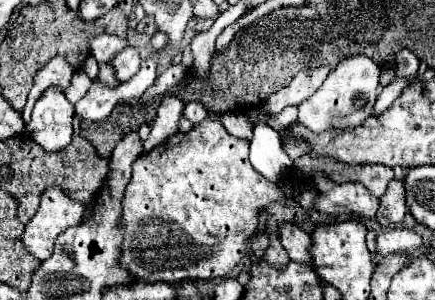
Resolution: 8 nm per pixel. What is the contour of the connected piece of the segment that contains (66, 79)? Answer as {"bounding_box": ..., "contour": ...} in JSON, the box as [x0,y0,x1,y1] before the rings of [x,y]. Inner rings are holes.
{"bounding_box":[22,56,74,124],"contour":[[[56,56],[50,60],[50,64],[46,64],[34,78],[34,86],[28,94],[28,102],[22,110],[22,118],[28,124],[30,122],[30,112],[34,108],[34,102],[40,98],[40,94],[50,88],[50,86],[58,86],[60,90],[64,90],[70,84],[70,78],[74,74],[74,68],[70,68],[70,64],[66,62],[66,58]]]}

